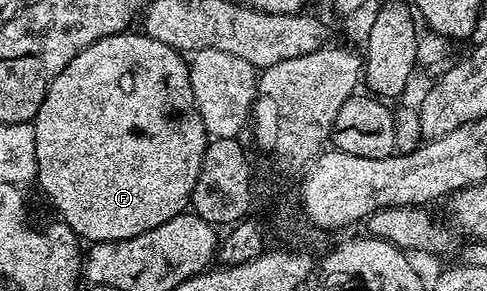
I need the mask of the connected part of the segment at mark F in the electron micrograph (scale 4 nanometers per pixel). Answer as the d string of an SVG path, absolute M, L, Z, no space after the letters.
M143 32L132 33L106 36L90 44L90 48L78 52L78 56L74 56L74 60L70 60L70 64L66 64L66 68L62 68L62 72L50 84L46 92L46 100L42 100L42 108L38 108L34 119L38 160L36 182L44 189L45 196L52 201L53 208L60 213L57 214L59 221L66 223L76 233L77 238L88 244L133 238L142 232L150 232L150 228L158 228L158 224L166 224L166 220L174 216L185 213L189 209L194 184L198 180L204 150L210 141L199 118L198 108L194 104L185 55L174 48L163 46L158 40L149 38Z

